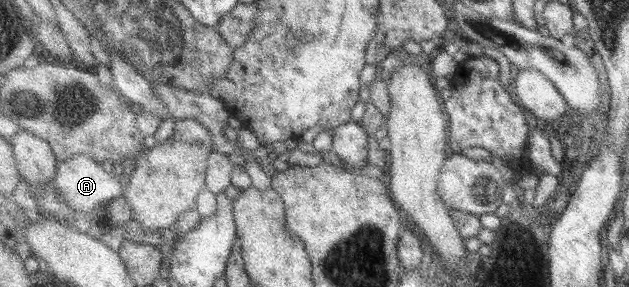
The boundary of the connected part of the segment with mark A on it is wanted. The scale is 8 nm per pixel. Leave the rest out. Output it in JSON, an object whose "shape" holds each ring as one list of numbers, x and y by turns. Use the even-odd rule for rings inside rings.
{"shape":[[77,155,64,161,59,161,57,176,52,185,57,188,61,198,73,209,90,211,109,206,123,193,123,184,119,177,110,172,108,166,103,166,87,155]]}

